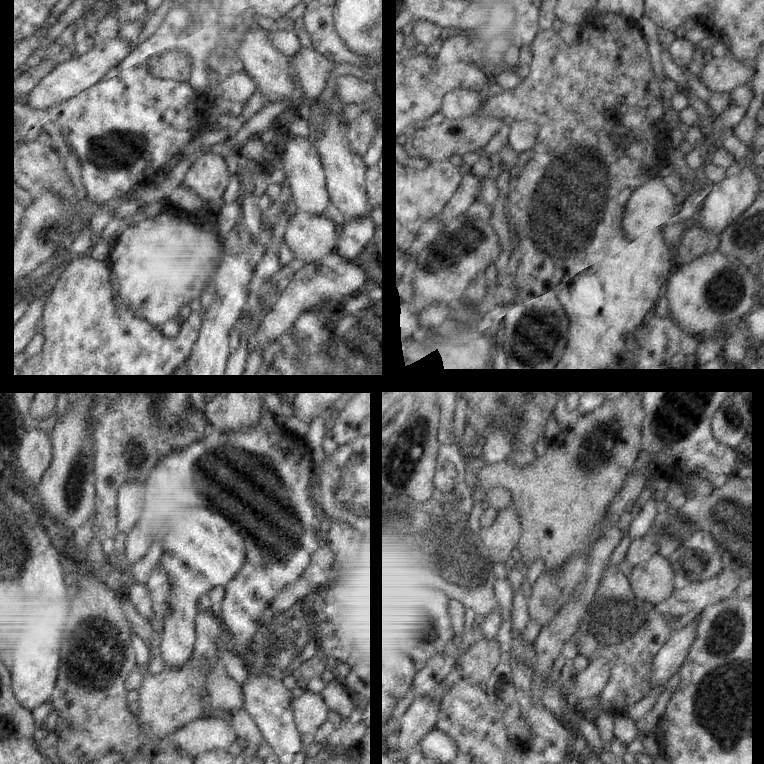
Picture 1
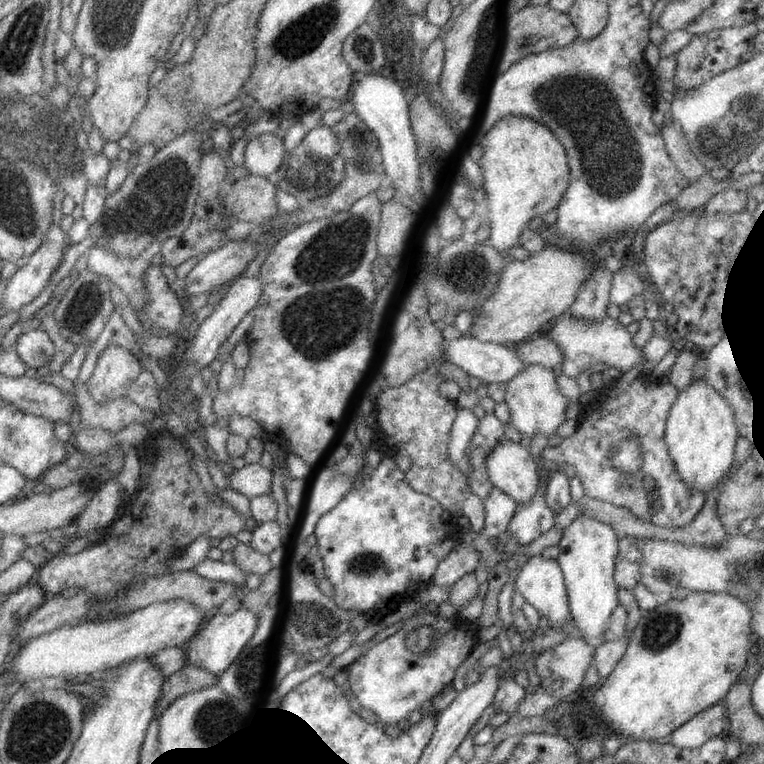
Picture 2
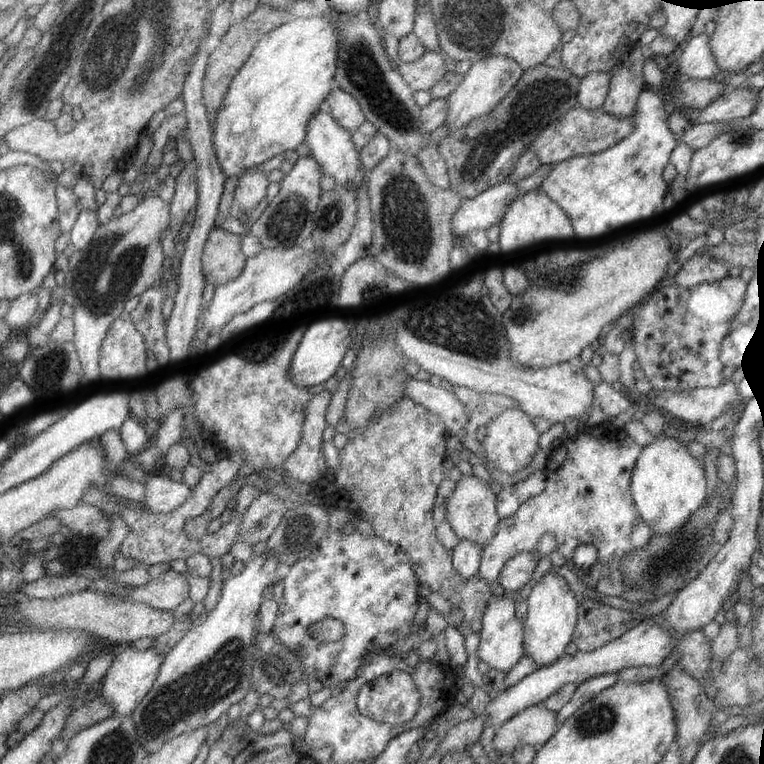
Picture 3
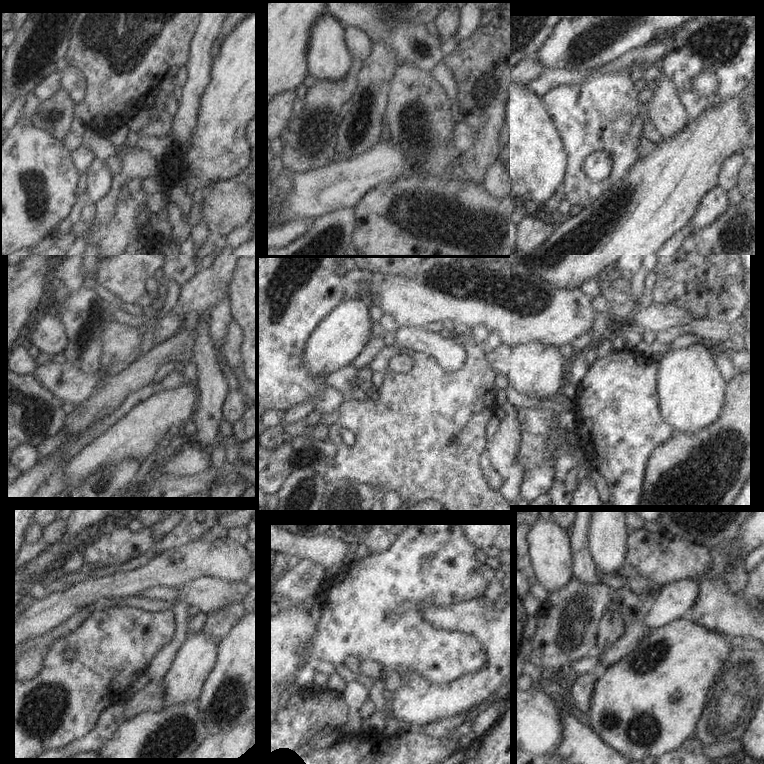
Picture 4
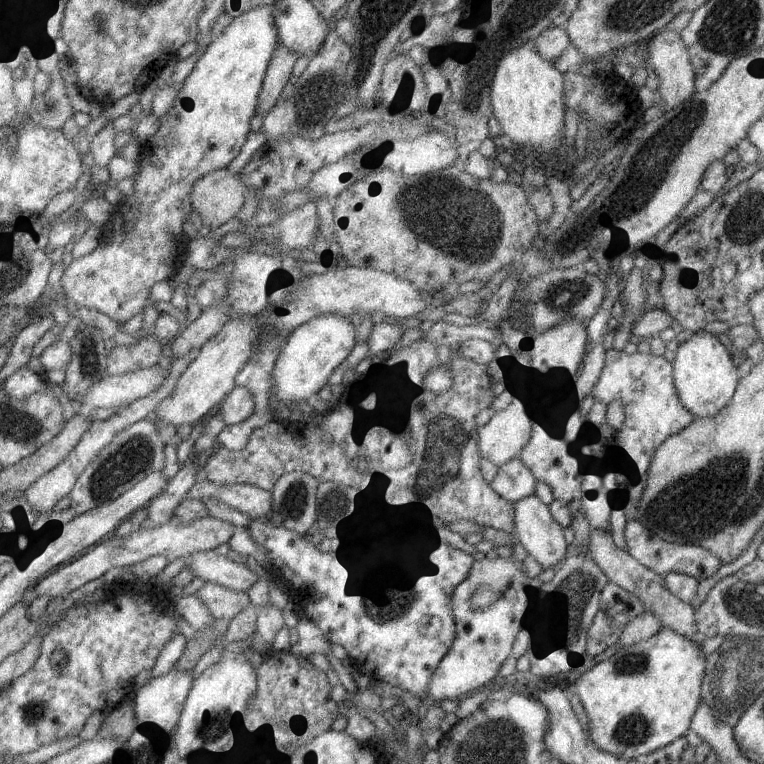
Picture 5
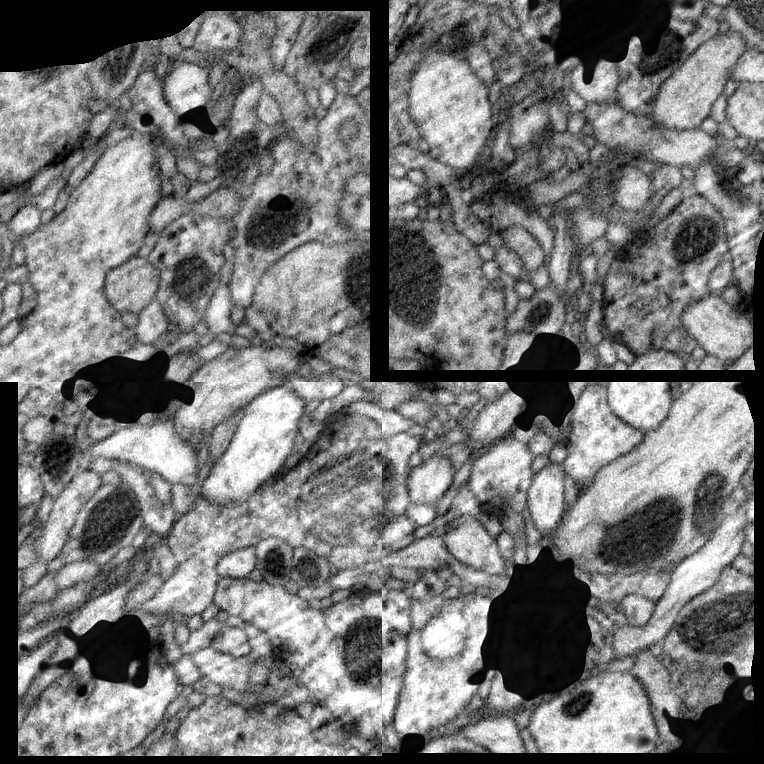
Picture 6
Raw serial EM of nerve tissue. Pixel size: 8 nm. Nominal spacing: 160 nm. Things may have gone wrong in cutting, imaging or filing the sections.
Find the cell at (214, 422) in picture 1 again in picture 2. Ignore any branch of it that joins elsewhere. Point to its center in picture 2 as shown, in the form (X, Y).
(589, 12)

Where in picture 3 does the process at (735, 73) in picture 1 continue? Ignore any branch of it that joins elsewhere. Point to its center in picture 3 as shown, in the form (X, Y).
(161, 496)

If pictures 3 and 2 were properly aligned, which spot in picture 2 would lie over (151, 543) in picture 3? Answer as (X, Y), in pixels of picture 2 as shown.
(215, 522)

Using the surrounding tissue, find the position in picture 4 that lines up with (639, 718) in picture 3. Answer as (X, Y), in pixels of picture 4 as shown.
(703, 644)

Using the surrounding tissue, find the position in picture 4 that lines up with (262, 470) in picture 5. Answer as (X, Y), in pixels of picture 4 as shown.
(266, 473)

